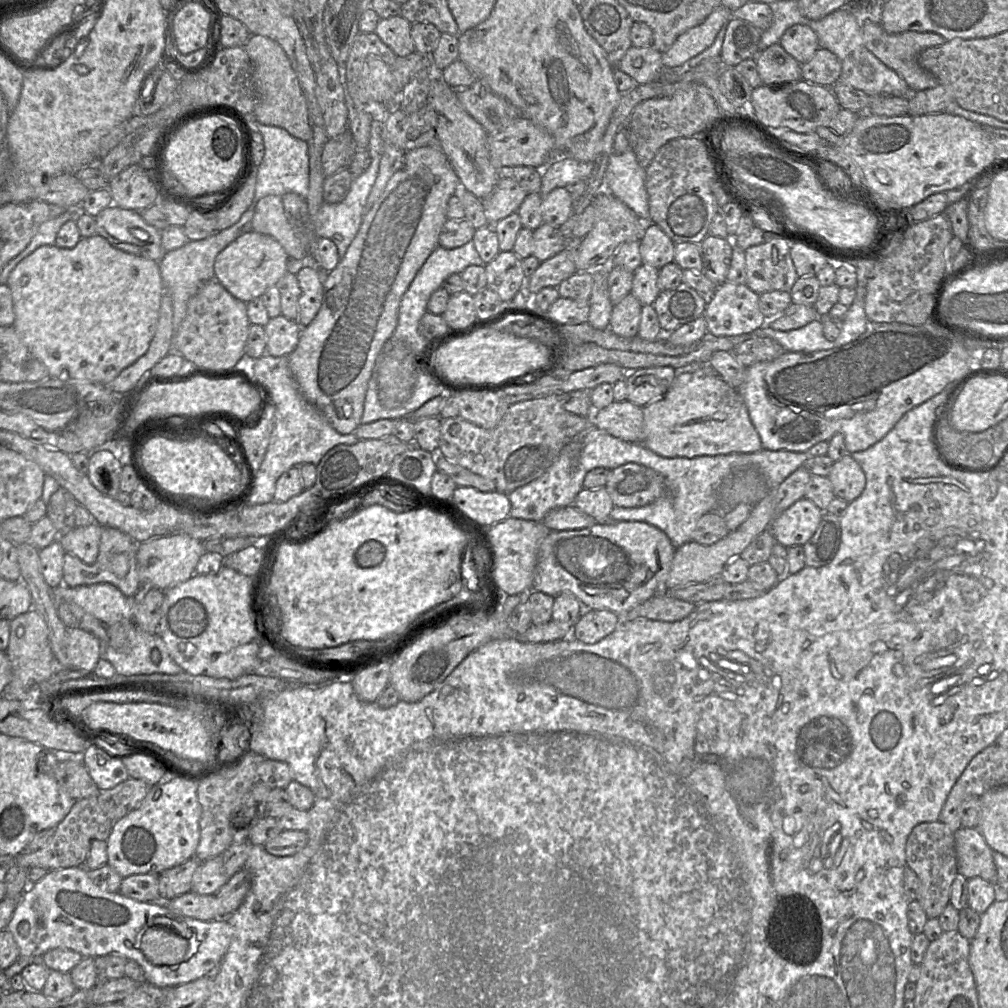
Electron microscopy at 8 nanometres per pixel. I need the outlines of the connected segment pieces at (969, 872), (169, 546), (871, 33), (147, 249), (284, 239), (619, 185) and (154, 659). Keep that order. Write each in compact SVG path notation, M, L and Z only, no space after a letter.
M960 827L954 833L958 873L967 879L980 877L996 886L993 850L977 828Z
M171 534L152 538L138 544L137 563L140 580L144 588L170 589L189 580L195 574L196 566L204 553L202 541L188 534Z
M864 20L862 24L862 39L866 48L886 66L900 75L912 91L921 91L936 87L937 78L923 69L917 61L918 55L926 48L941 46L946 42L944 37L934 32L905 31L888 33L881 23Z
M114 204L96 217L96 234L105 238L114 248L123 252L159 262L167 253L162 245L161 230L147 224L139 211L122 209Z
M268 195L258 201L251 230L274 238L290 258L310 262L310 254L286 218L280 196Z
M632 150L612 153L603 176L603 190L626 204L643 222L651 223L645 176L646 171Z
M109 583L78 587L68 587L61 584L52 589L55 599L74 602L108 625L106 660L114 666L117 674L130 676L153 673L167 675L187 673L173 660L165 642L158 634L146 633L136 624L135 617L133 617L133 608L138 601L138 597L127 597Z

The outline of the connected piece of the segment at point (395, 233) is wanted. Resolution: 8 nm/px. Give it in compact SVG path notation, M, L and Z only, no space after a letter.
M436 143L405 152L402 167L389 179L385 189L373 206L365 213L360 228L349 245L343 258L330 272L323 275L323 300L320 310L313 321L301 328L300 338L296 349L288 356L289 367L304 397L320 411L332 427L340 434L351 434L361 424L364 410L364 401L376 359L386 341L394 333L397 323L400 302L415 278L417 272L423 266L429 255L438 246L438 240L443 225L447 221L446 212L448 202L459 188L459 180L448 158Z

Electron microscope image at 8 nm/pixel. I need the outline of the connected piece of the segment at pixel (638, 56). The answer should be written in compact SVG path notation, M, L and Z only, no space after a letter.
M631 46L616 68L629 75L637 85L647 84L657 80L663 71L662 53L652 46Z

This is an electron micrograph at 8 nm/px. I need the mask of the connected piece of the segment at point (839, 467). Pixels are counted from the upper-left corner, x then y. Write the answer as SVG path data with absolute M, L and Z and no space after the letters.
M848 453L834 462L827 477L832 483L835 497L847 503L858 498L866 485L866 477L861 466Z

